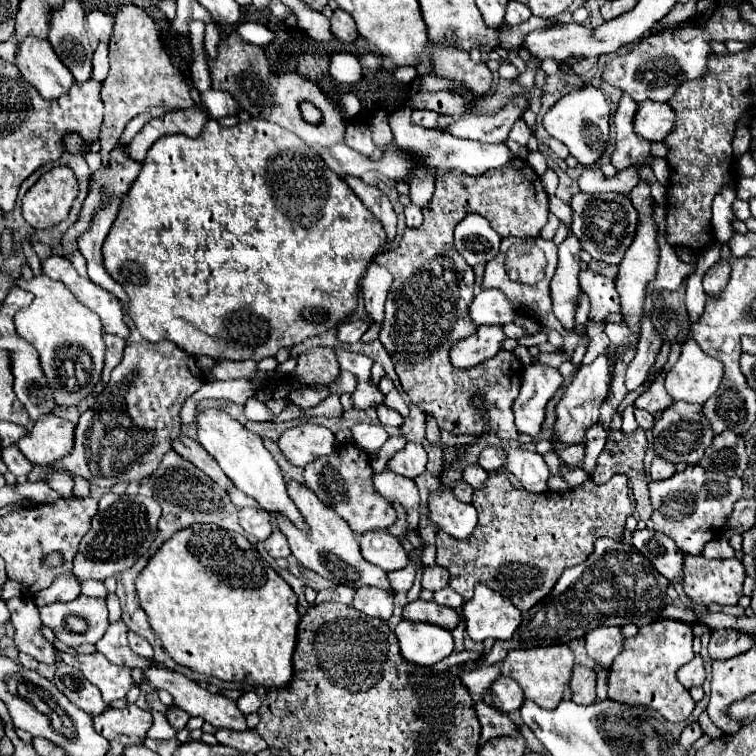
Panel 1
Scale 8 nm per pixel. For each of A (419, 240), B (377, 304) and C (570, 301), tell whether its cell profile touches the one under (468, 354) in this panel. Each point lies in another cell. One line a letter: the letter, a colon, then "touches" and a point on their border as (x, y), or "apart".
A: touches (469, 366)
B: apart
C: apart

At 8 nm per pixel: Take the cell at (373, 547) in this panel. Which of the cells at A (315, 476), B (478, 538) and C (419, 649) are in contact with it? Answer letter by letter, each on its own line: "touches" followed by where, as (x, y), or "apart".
A: touches (372, 530)
B: apart
C: apart

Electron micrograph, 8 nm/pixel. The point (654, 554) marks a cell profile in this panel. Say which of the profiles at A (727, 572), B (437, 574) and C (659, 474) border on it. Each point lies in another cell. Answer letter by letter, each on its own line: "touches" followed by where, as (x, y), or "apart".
A: touches (682, 567)
B: apart
C: apart

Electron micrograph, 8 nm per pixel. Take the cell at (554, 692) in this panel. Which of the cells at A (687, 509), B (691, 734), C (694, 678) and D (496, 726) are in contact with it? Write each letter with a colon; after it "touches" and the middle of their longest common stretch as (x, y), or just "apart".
A: apart
B: apart
C: apart
D: apart

